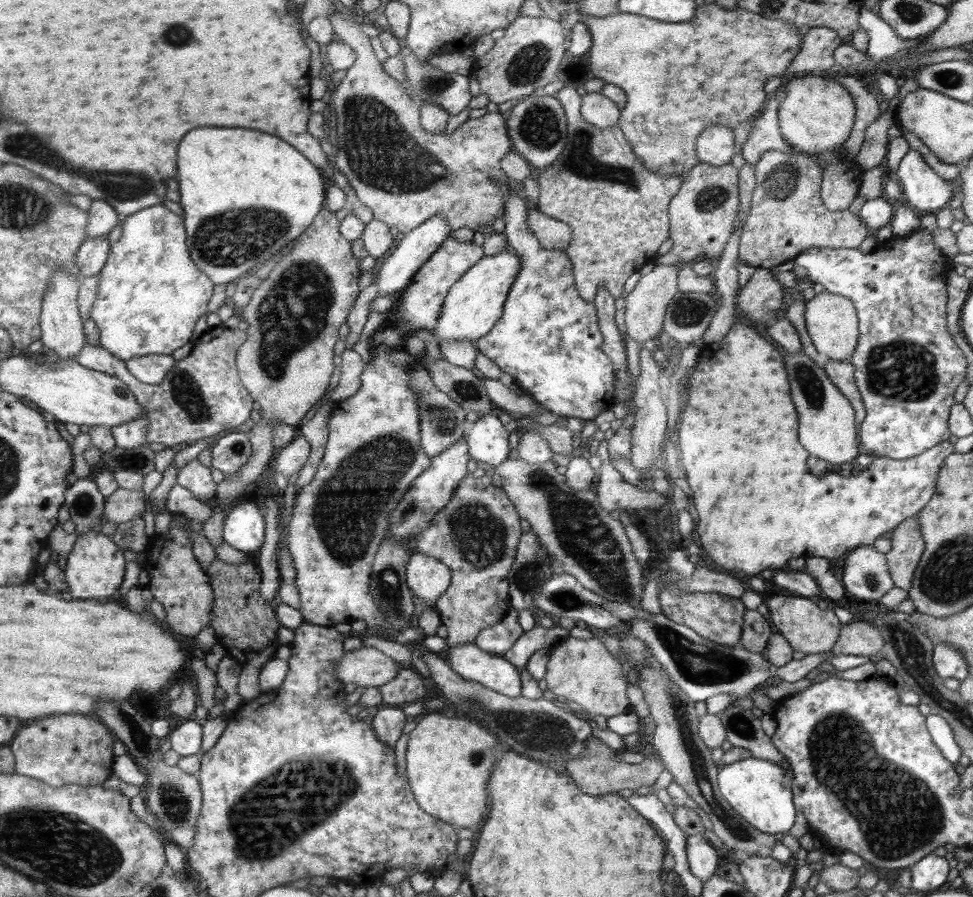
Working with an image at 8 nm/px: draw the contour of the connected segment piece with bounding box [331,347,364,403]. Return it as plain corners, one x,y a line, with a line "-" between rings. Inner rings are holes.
347,347
342,352
341,364
339,382
331,396
331,400
335,403
347,400
357,392
364,370
362,357
352,347

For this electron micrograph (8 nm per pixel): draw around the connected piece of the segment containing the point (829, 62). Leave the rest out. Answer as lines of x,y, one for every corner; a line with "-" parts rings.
809,28
788,72
827,71
834,66
834,51
844,42
831,28

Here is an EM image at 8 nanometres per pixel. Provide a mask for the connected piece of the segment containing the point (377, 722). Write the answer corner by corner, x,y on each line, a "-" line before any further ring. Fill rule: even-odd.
380,706
371,710
374,719
370,723
377,740
391,750
402,734
406,724
406,714
399,706

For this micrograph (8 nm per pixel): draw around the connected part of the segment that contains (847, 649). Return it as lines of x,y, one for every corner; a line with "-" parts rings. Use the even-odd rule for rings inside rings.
867,619
850,621
841,625
838,639
832,647
832,654
854,654
854,656
875,655
882,652
884,638
880,636
880,630
872,626

